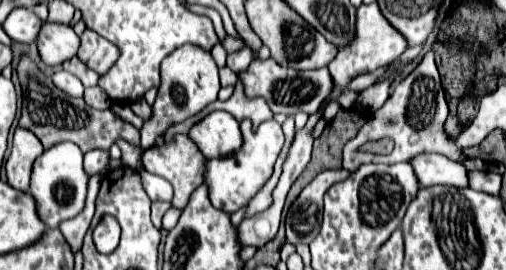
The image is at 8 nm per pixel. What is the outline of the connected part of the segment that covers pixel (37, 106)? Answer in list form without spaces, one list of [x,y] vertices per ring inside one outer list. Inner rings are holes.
[[[23,54],[17,64],[17,76],[23,88],[23,108],[19,126],[31,130],[43,142],[45,148],[51,148],[65,140],[77,144],[83,152],[95,148],[109,150],[119,138],[131,144],[139,144],[139,130],[133,124],[119,120],[111,110],[95,110],[83,98],[63,94],[63,90],[53,86],[51,78],[45,76],[27,54]]]

